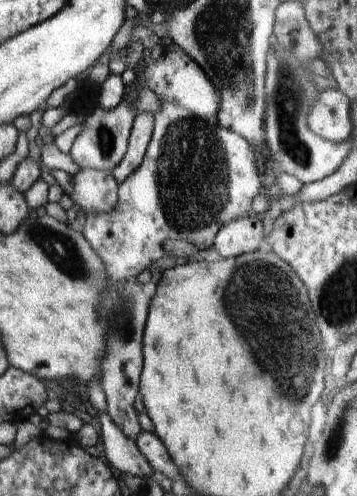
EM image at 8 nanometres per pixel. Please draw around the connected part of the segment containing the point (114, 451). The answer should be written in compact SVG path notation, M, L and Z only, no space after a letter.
M97 412L102 426L101 440L108 464L120 470L122 474L136 476L155 476L155 471L144 458L140 449L128 436L118 430L107 412Z

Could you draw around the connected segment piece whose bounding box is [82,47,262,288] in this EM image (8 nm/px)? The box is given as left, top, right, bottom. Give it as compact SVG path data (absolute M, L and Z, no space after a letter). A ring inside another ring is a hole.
M180 47L172 48L165 50L158 60L148 59L144 77L148 89L158 94L160 100L160 108L154 112L153 133L144 158L118 186L118 202L114 210L98 214L90 212L82 230L84 238L102 260L108 284L112 284L113 288L116 282L132 280L152 262L160 260L166 240L188 240L198 250L213 246L216 233L225 224L248 216L252 202L262 188L258 155L245 138L233 130L222 128L218 122L221 96L199 64Z

